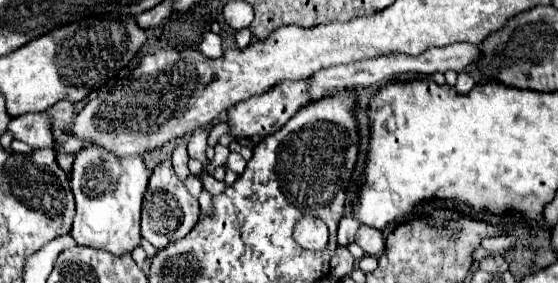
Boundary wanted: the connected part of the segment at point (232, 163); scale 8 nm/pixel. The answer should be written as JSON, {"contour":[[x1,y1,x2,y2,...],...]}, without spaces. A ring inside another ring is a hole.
{"contour":[[232,151,226,162,226,167,237,175,240,175,244,172,244,168,246,168,246,164,244,164,244,162,246,162,246,160,244,160,238,152]]}

